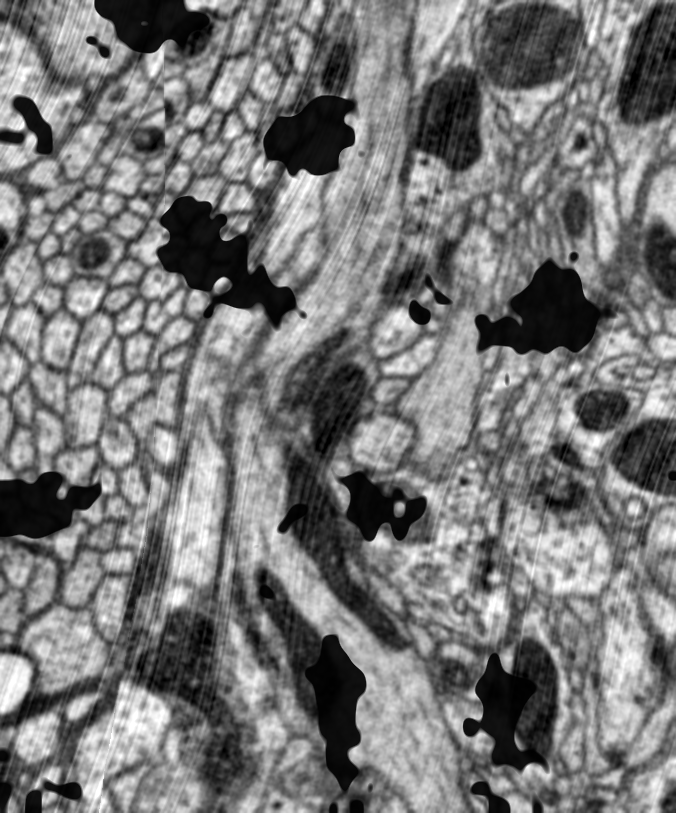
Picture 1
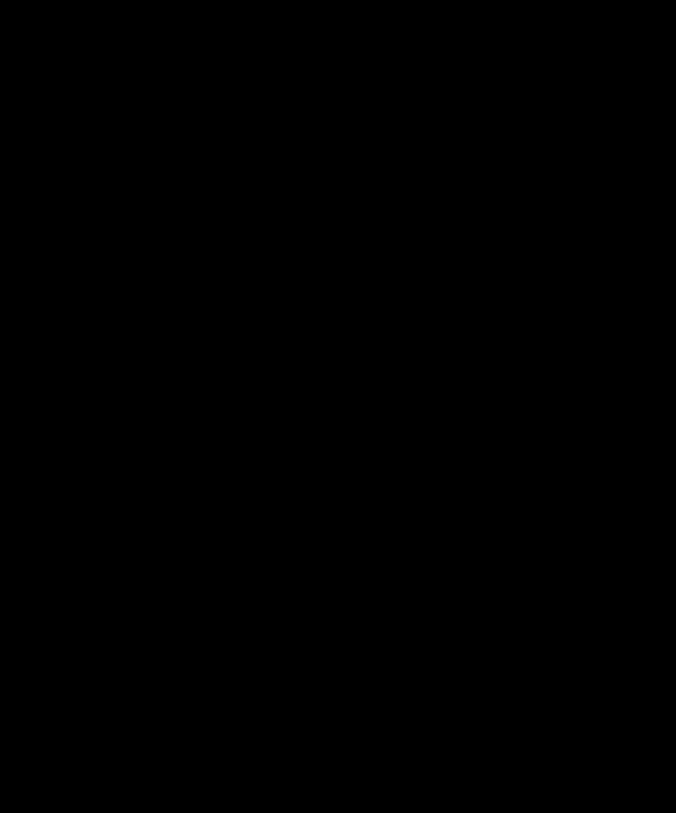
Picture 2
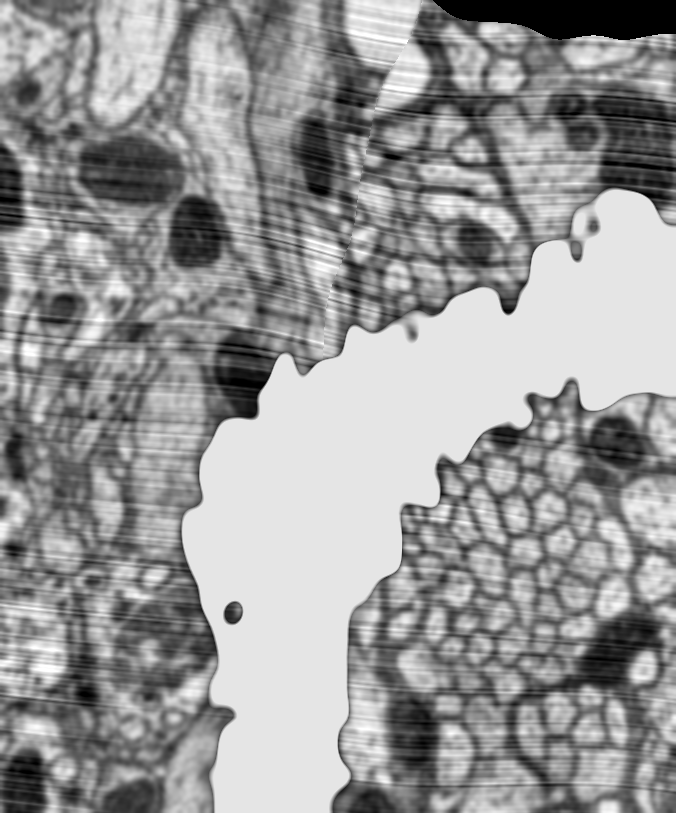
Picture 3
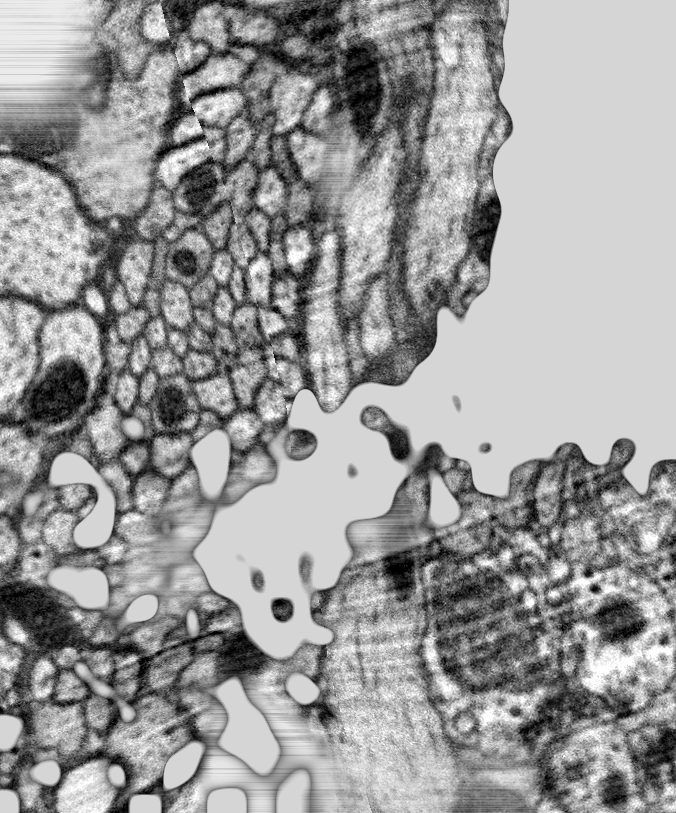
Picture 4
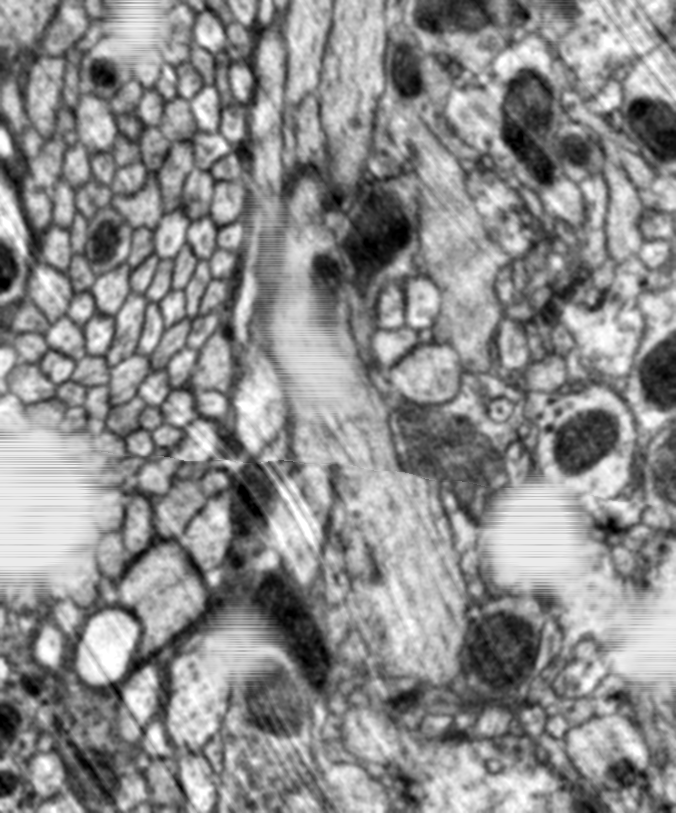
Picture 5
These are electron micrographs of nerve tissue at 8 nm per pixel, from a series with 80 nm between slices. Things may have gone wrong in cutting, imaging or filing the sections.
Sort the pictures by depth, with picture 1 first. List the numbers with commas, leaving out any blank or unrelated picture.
1, 3, 4, 5

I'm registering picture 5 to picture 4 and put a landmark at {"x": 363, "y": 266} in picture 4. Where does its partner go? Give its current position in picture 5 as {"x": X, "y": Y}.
{"x": 297, "y": 95}

